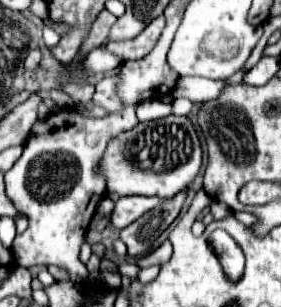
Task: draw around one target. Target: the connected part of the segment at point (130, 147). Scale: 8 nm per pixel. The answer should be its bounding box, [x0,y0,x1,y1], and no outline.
[102,116,202,198]

